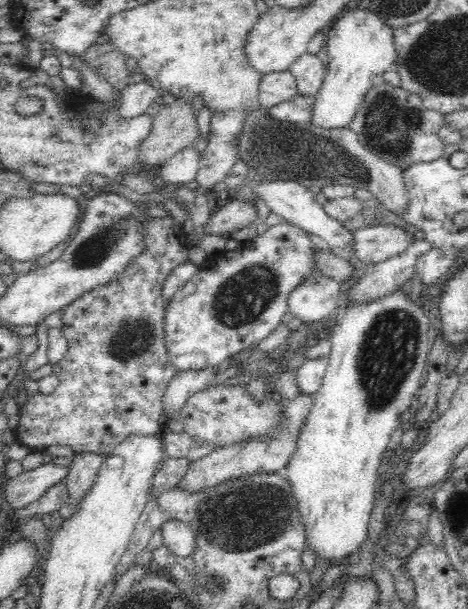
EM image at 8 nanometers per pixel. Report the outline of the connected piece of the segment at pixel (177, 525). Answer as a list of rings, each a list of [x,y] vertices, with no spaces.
[[[168,519],[160,529],[162,545],[175,557],[191,557],[195,551],[195,531],[185,521]]]

